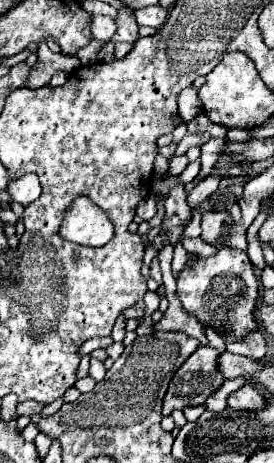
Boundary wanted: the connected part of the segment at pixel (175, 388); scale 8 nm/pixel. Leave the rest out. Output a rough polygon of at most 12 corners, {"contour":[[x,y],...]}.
{"contour":[[199,346],[175,372],[163,414],[201,406],[225,378],[221,352]]}

